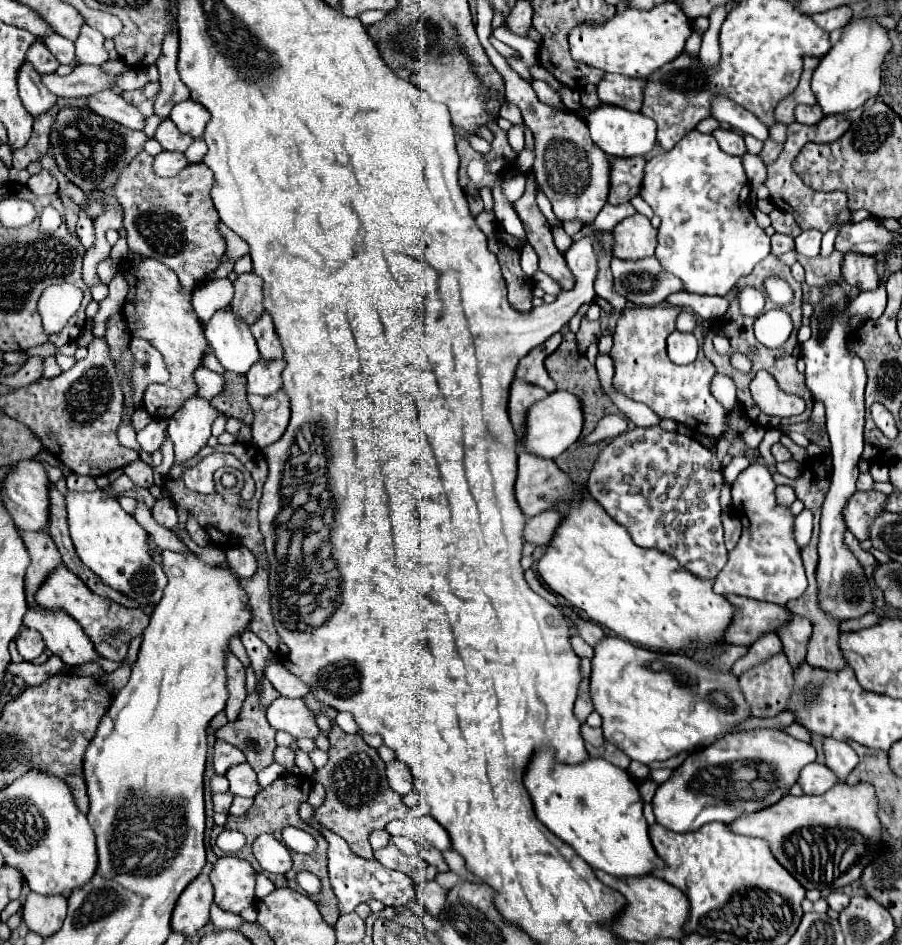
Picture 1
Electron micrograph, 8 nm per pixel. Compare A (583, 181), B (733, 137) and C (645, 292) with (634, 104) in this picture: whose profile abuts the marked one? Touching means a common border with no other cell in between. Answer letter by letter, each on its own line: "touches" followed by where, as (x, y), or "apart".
A: apart
B: apart
C: apart

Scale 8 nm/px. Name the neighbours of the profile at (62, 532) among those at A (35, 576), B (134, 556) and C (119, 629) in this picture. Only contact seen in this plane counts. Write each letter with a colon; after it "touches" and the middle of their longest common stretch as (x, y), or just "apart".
A: touches (55, 544)
B: touches (84, 563)
C: touches (94, 591)

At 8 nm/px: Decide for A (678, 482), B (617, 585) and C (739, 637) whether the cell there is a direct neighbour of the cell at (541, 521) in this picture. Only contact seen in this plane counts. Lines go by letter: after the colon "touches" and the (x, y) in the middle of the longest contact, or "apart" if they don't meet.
A: apart
B: touches (554, 531)
C: apart

